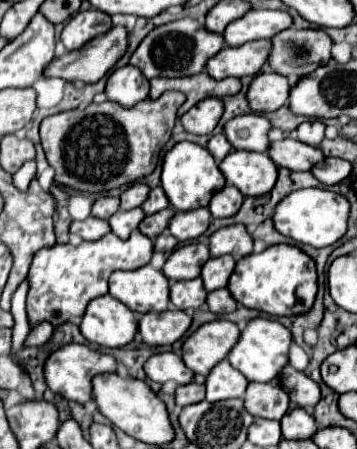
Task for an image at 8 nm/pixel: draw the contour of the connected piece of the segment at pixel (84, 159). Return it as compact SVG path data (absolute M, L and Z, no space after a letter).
M168 92L168 94L162 94L158 100L148 98L138 102L132 108L122 108L120 104L106 100L102 104L92 102L86 106L78 106L76 110L66 110L44 118L40 124L40 138L42 138L42 148L46 152L46 160L56 170L56 182L76 192L104 194L108 190L132 184L152 174L158 164L160 150L172 136L176 112L184 104L184 100L186 96L182 92Z

